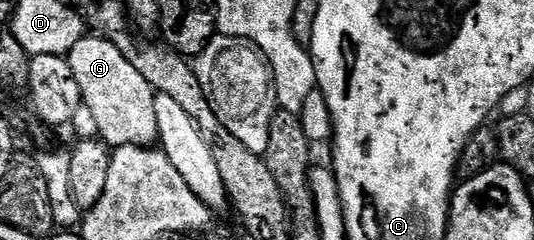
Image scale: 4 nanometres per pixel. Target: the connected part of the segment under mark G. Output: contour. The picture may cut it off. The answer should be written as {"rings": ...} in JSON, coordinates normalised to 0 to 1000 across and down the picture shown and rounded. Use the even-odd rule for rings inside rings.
{"rings":[[[159,154],[139,188],[124,242],[139,304],[139,338],[146,338],[146,371],[154,429],[169,446],[184,521],[184,567],[204,617],[219,613],[285,613],[298,583],[296,504],[288,479],[288,421],[294,383],[236,254],[204,163],[193,154]]]}

